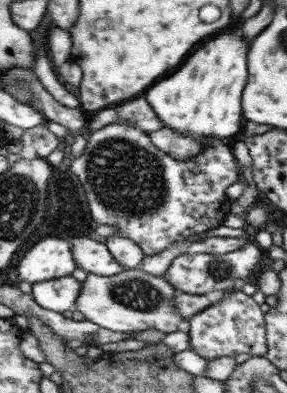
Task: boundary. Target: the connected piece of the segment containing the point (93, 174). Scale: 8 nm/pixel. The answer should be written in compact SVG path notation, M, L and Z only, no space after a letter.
M110 123L105 126L92 126L82 154L72 160L69 168L82 185L91 219L97 225L115 226L118 231L113 236L128 238L146 256L158 254L174 242L184 239L192 241L193 244L202 242L198 238L201 232L222 224L230 206L225 190L241 177L231 149L218 137L204 137L201 140L203 149L197 155L179 161L156 148L146 134L130 125Z

